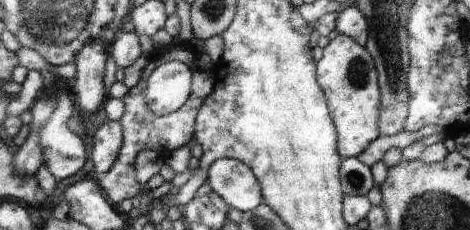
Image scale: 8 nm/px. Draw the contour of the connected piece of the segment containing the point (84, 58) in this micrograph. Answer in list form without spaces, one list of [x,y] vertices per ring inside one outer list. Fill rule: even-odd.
[[[93,40],[85,44],[77,56],[77,76],[72,87],[77,98],[77,108],[85,116],[92,117],[107,101],[108,90],[105,87],[105,68],[109,62],[111,46]]]

